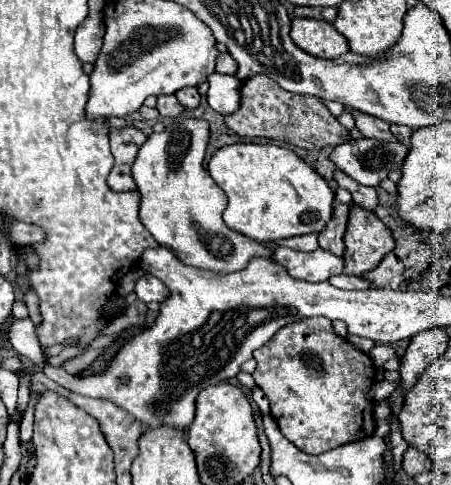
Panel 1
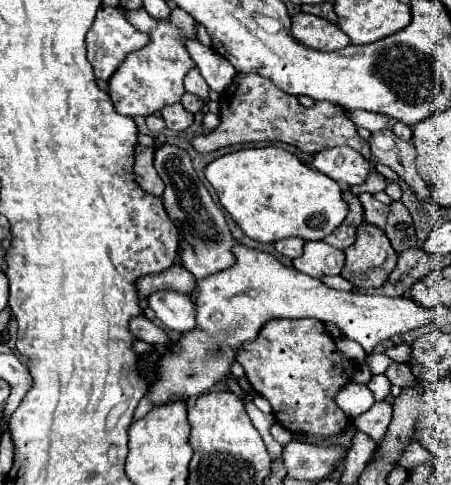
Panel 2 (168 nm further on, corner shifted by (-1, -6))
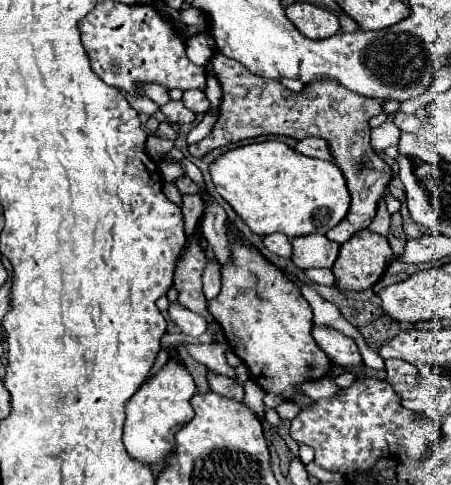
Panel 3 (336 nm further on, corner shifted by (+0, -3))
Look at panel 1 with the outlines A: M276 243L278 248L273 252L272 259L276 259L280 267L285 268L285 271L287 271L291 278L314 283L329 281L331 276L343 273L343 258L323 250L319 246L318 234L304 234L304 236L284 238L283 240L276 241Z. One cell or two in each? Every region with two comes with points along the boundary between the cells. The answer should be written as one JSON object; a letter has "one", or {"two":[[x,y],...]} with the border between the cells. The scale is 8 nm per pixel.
{"A":{"two":[[278,246],[283,245],[303,251],[313,251],[320,247]]}}

